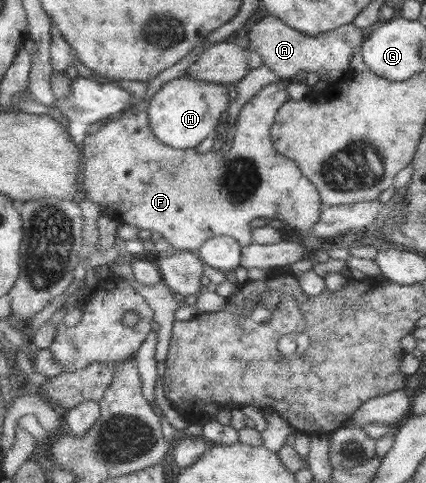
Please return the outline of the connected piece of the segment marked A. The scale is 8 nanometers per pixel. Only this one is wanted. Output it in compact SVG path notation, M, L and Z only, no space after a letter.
M266 16L256 22L248 29L247 50L255 50L262 58L262 65L267 66L275 72L280 80L294 78L299 70L307 72L317 72L329 74L329 82L335 82L342 78L343 74L349 70L350 60L354 52L362 46L363 32L356 28L354 24L344 24L332 29L330 32L322 33L317 37L305 35L275 16Z

